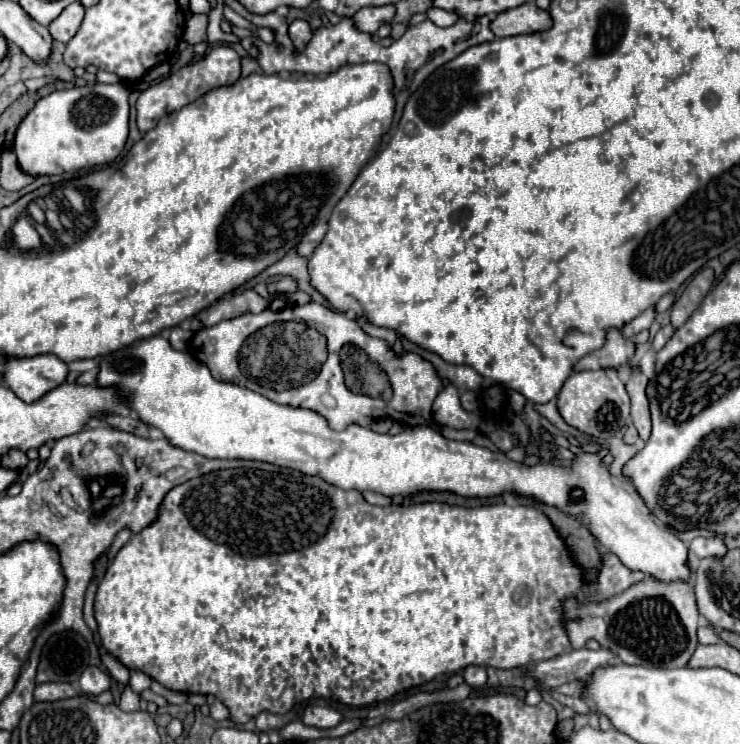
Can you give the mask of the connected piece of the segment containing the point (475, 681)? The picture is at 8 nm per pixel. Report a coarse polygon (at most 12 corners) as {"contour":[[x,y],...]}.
{"contour":[[468,666],[464,682],[484,686],[488,680],[484,666]]}

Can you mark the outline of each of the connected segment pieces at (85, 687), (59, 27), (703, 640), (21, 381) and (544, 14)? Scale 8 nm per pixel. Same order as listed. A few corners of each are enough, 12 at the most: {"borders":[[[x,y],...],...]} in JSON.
{"borders":[[[88,666],[80,676],[86,694],[110,688],[110,676],[98,666]],[[72,2],[48,26],[66,44],[78,32],[86,8]],[[698,628],[700,644],[716,644],[720,638],[714,628]],[[54,354],[8,358],[2,374],[20,400],[60,386],[68,366]],[[534,2],[502,12],[490,24],[500,38],[544,32],[550,12]]]}

